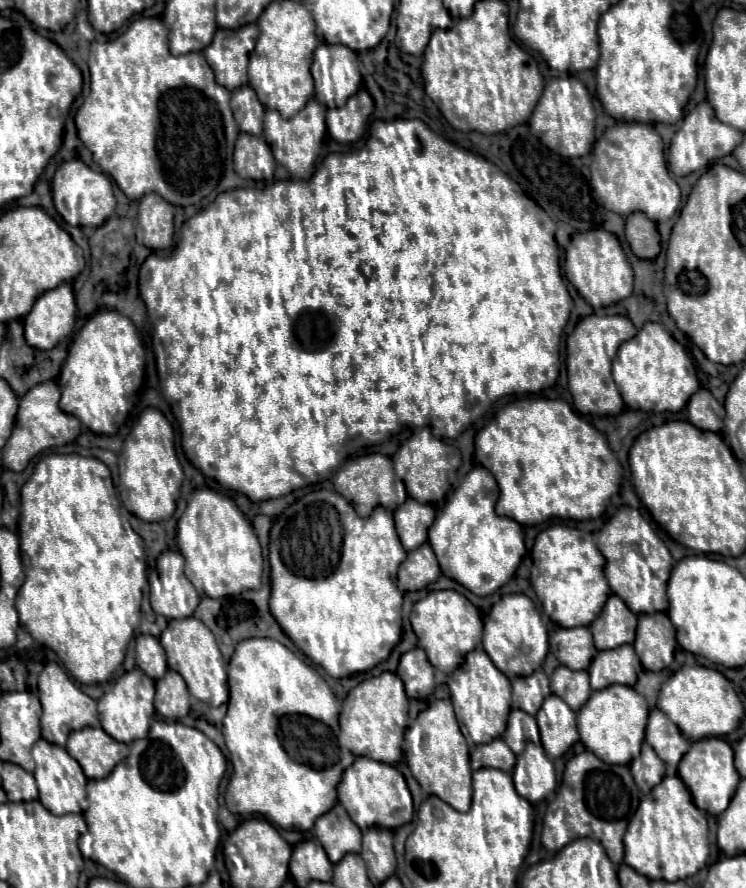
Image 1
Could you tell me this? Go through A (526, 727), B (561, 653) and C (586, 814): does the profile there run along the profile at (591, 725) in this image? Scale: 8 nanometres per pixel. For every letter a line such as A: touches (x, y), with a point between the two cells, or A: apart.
A: apart
B: apart
C: touches (603, 760)

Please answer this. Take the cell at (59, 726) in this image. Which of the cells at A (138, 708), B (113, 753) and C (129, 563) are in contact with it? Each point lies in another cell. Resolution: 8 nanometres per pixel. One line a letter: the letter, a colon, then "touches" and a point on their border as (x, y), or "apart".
A: touches (97, 714)
B: touches (80, 729)
C: touches (72, 679)

